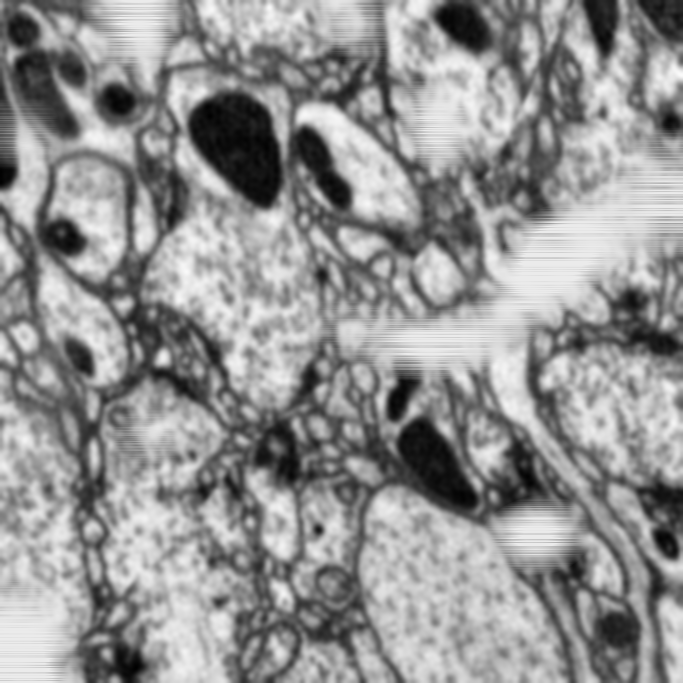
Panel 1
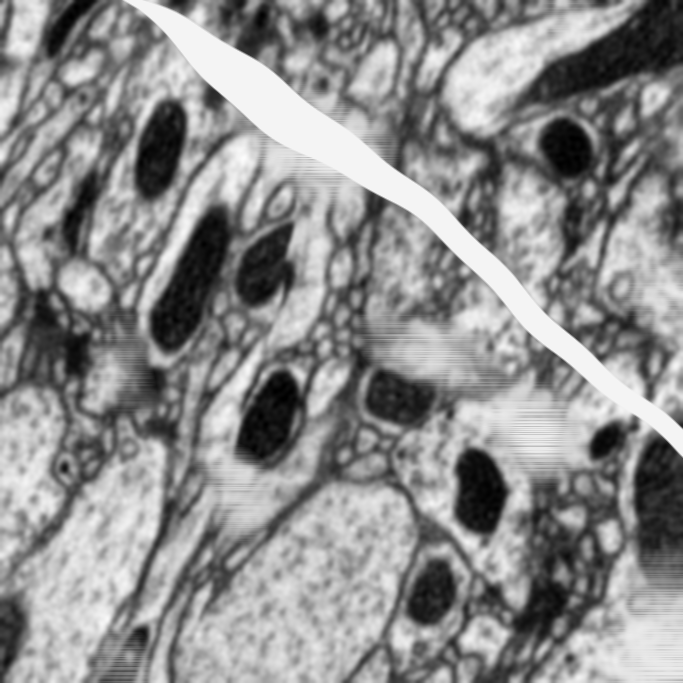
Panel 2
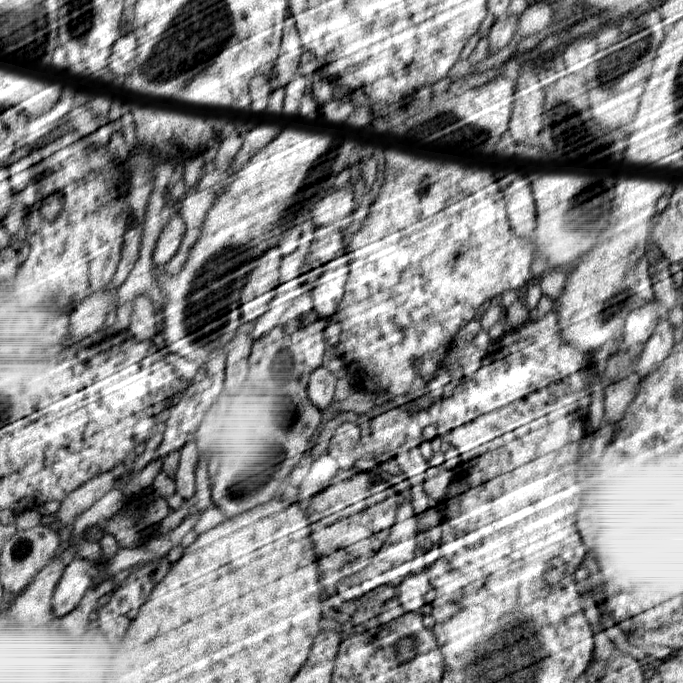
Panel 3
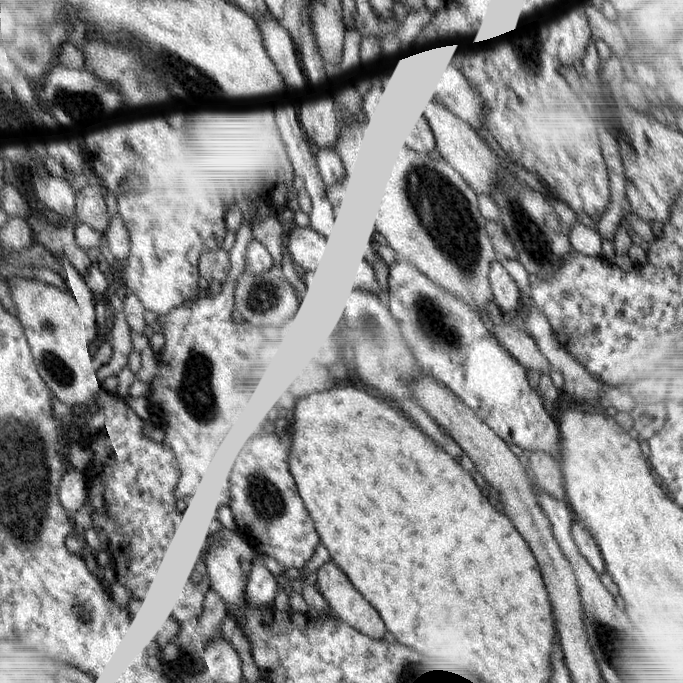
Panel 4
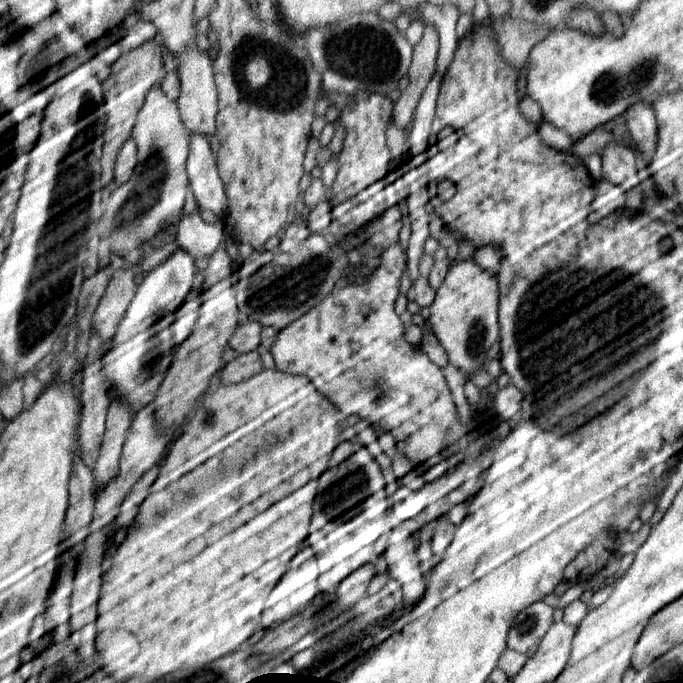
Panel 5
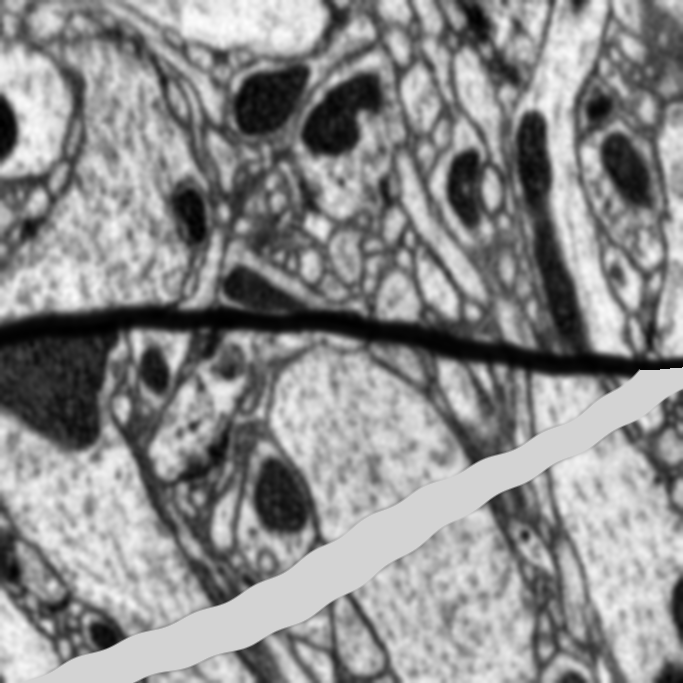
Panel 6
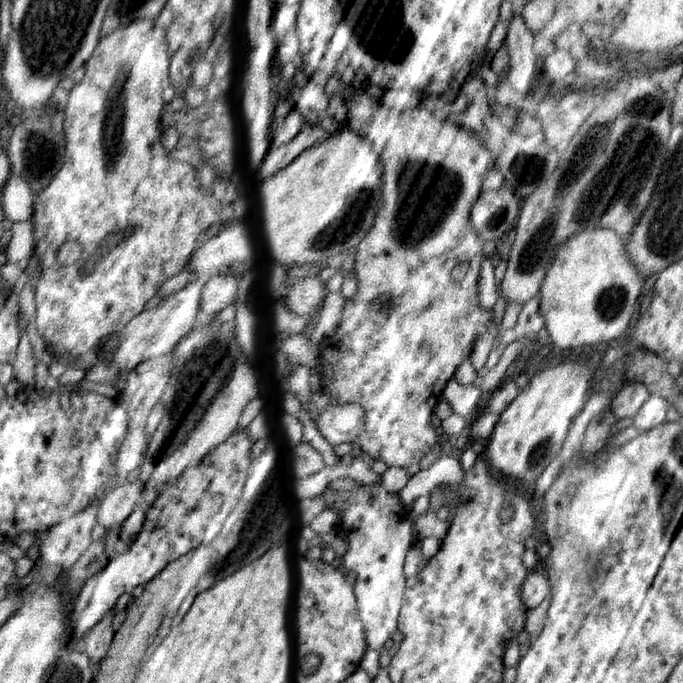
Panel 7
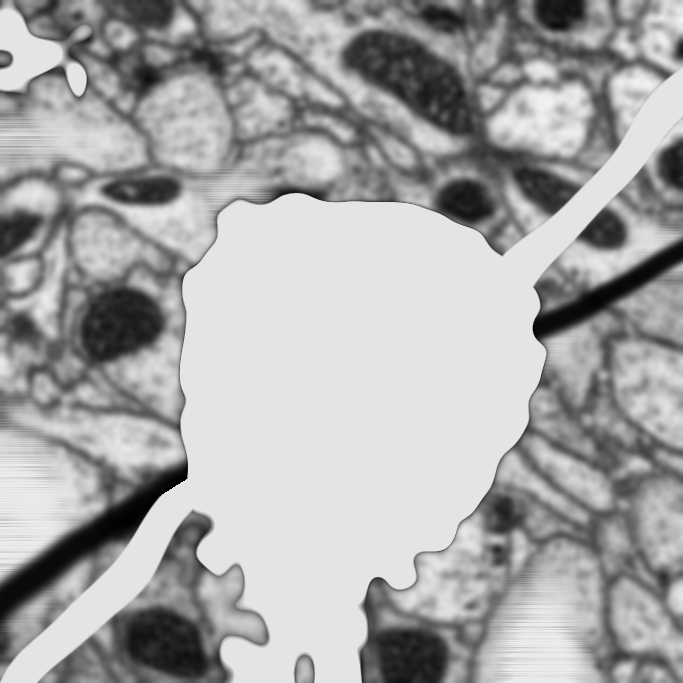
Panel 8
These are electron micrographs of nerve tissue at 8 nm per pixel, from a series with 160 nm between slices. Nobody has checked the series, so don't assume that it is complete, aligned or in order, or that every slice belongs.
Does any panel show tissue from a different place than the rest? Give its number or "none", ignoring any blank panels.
8

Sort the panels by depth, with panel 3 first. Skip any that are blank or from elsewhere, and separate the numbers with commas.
3, 1, 7, 4, 2, 5, 6

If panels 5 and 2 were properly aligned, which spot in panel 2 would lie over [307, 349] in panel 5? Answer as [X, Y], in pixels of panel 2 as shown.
[417, 454]

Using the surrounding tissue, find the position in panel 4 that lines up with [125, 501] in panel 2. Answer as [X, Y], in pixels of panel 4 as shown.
[591, 449]

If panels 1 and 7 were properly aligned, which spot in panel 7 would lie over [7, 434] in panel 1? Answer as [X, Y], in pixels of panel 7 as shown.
[627, 509]

